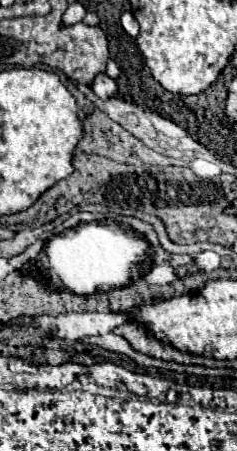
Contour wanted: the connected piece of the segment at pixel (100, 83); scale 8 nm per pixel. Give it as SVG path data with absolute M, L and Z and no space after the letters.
M101 72L101 74L95 76L91 88L93 88L93 92L95 92L101 100L103 100L103 98L111 98L111 96L115 96L115 92L117 92L115 80L109 78L105 72Z

